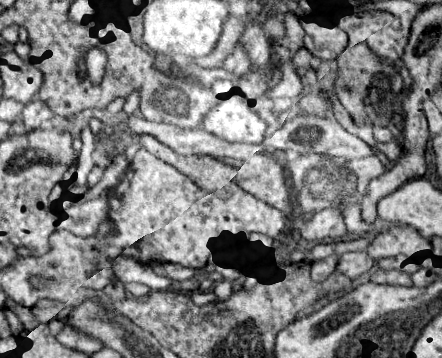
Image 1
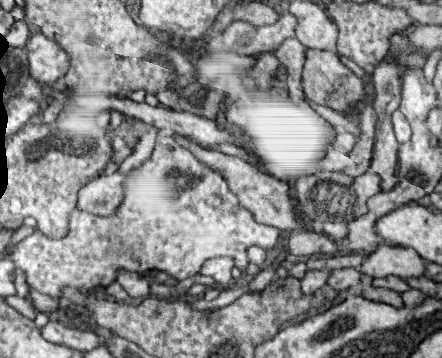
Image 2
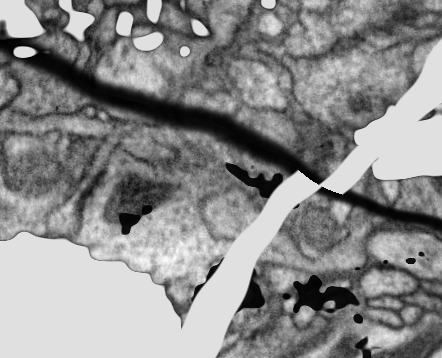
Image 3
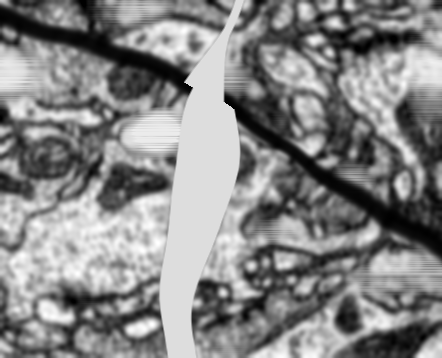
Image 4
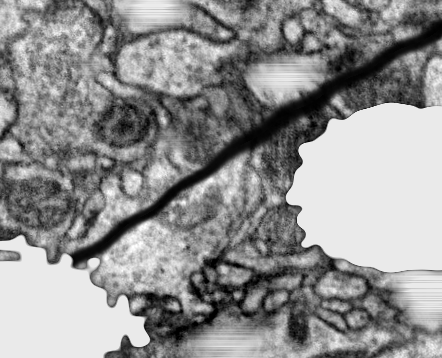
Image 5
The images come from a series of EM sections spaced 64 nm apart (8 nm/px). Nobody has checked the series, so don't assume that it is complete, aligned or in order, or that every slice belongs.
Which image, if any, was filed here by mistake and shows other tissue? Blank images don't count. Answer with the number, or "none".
none

